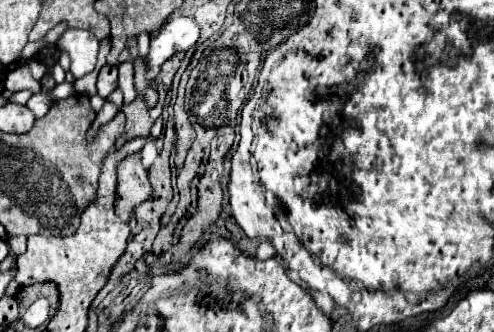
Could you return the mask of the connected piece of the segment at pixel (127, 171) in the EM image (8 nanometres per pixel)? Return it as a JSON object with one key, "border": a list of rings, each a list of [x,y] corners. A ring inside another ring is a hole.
{"border":[[[132,154],[118,166],[116,214],[124,222],[128,222],[130,214],[150,196],[152,196],[152,184],[148,178],[148,170],[142,166],[140,154]]]}

